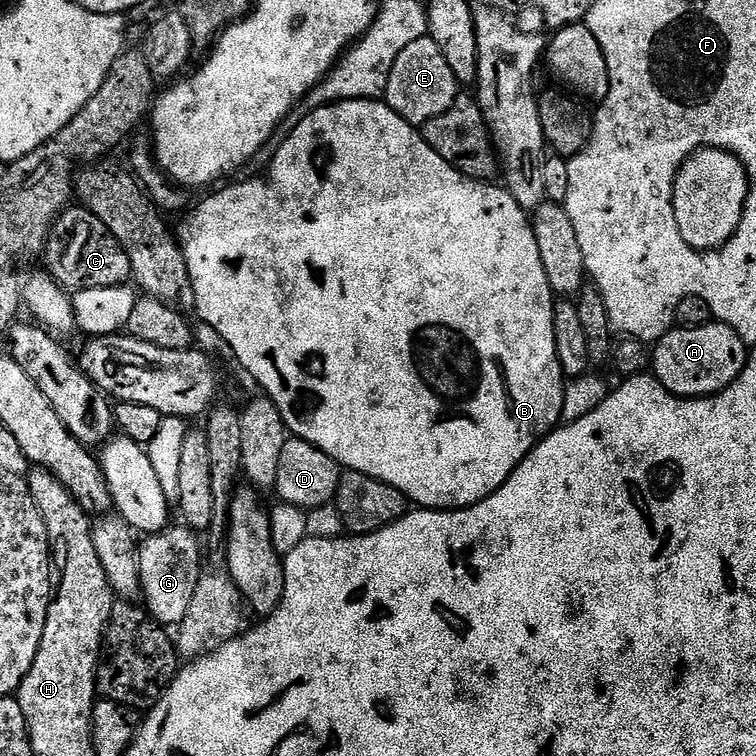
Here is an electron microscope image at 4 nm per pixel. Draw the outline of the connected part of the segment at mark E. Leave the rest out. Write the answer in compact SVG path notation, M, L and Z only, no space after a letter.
M426 35L412 42L398 55L390 73L386 103L403 120L409 122L433 120L455 102L457 97L455 88L458 88L458 82L450 70L450 62L446 62L438 42L434 42L431 36Z

